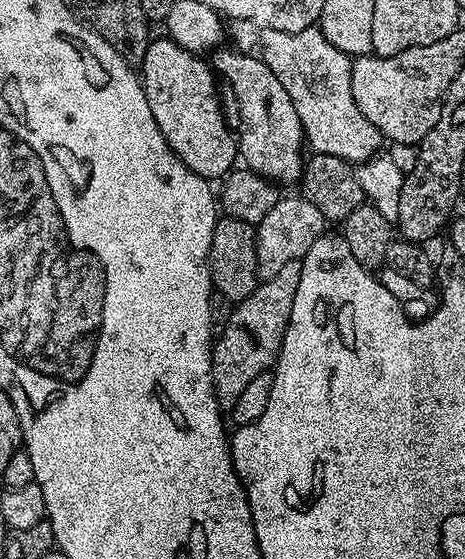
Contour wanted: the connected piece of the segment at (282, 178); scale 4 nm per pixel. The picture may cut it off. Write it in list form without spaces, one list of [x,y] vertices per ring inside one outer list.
[[[218,48],[209,55],[208,61],[217,77],[222,78],[230,85],[230,90],[234,93],[234,102],[238,105],[238,130],[236,126],[236,141],[241,161],[249,169],[255,170],[260,176],[270,179],[275,184],[282,182],[297,183],[302,176],[304,165],[304,135],[300,116],[296,116],[296,107],[292,104],[292,99],[284,89],[284,84],[276,80],[272,68],[260,60],[256,60],[250,54],[240,52],[236,48]]]

